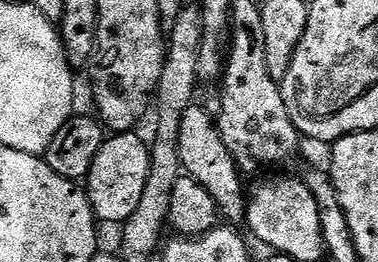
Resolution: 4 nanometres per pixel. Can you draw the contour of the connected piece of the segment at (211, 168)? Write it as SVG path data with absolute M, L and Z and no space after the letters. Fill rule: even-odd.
M201 105L188 109L184 121L180 121L180 137L178 138L178 156L185 174L192 176L208 193L212 193L212 201L216 201L218 214L227 224L238 225L245 220L248 202L247 188L242 188L243 172L239 171L232 153L224 145L218 132L218 125L213 114L209 115Z

